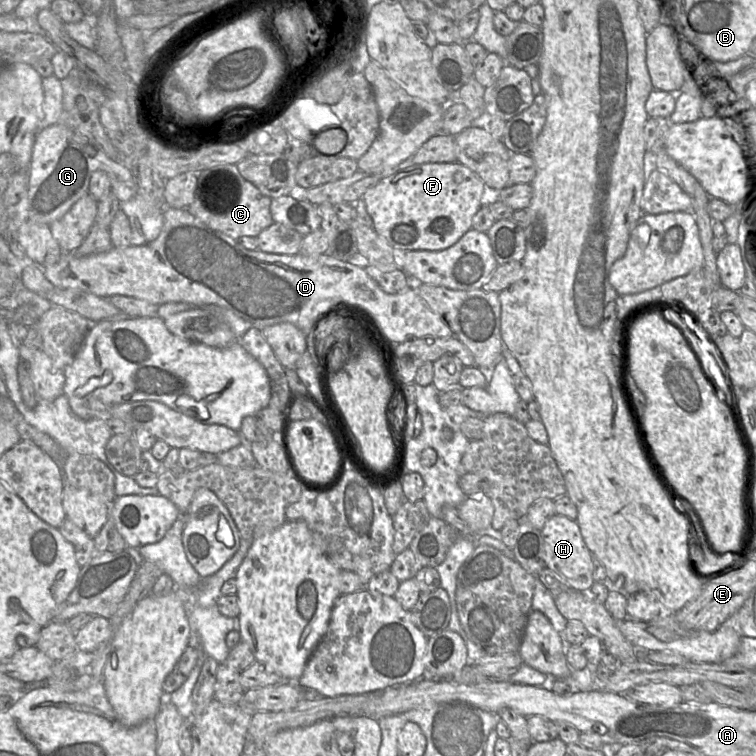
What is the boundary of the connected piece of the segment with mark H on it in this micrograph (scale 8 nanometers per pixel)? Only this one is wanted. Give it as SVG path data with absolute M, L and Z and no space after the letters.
M555 514L540 530L543 541L543 561L545 567L554 571L567 585L583 592L594 583L594 556L587 547L576 520Z

